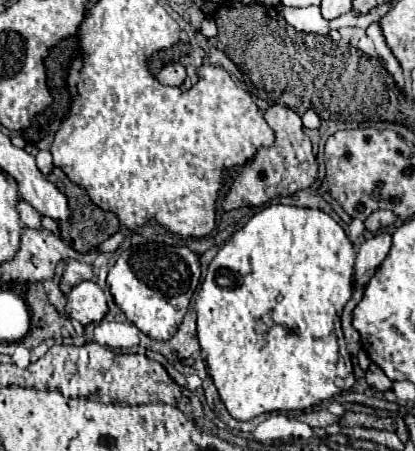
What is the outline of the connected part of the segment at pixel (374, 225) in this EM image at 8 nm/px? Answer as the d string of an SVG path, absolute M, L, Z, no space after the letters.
M377 209L377 211L373 211L373 213L367 217L365 227L367 227L367 231L377 233L377 231L385 229L387 225L393 225L395 219L397 219L397 215L395 215L393 211L389 211L389 209Z

